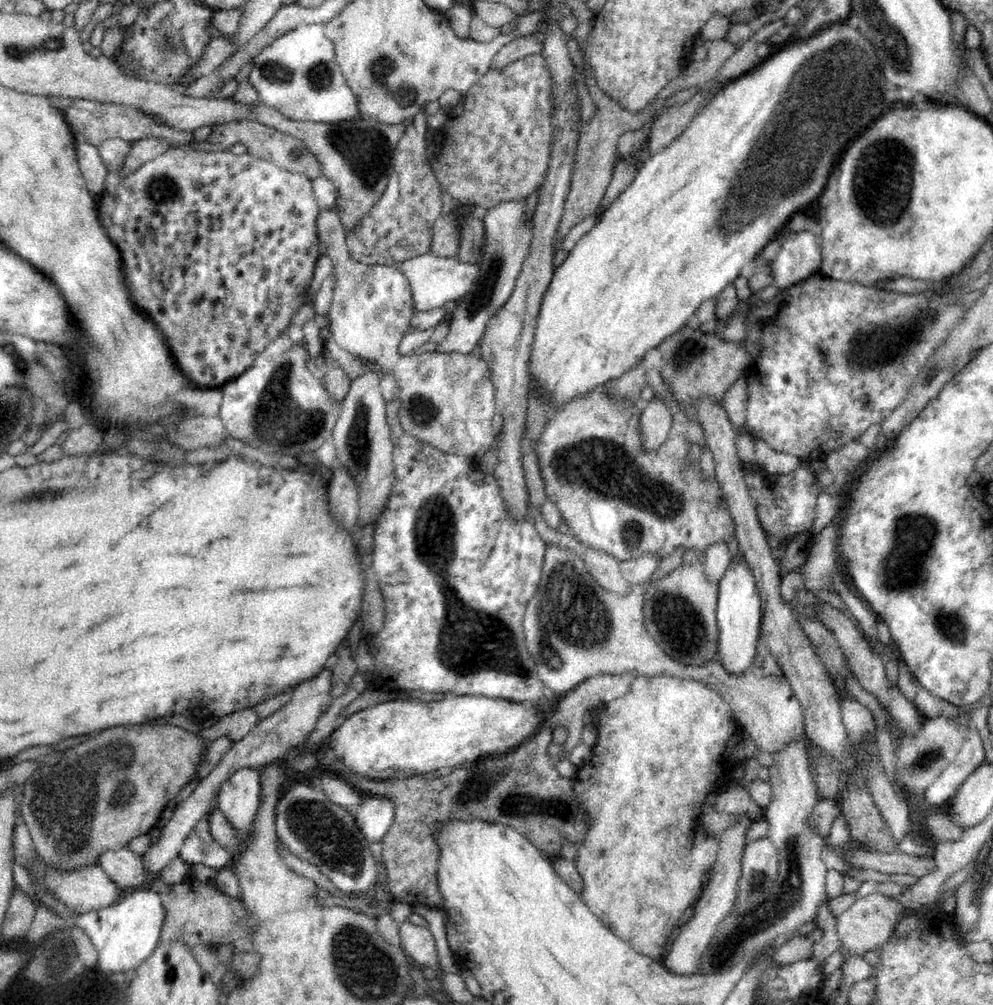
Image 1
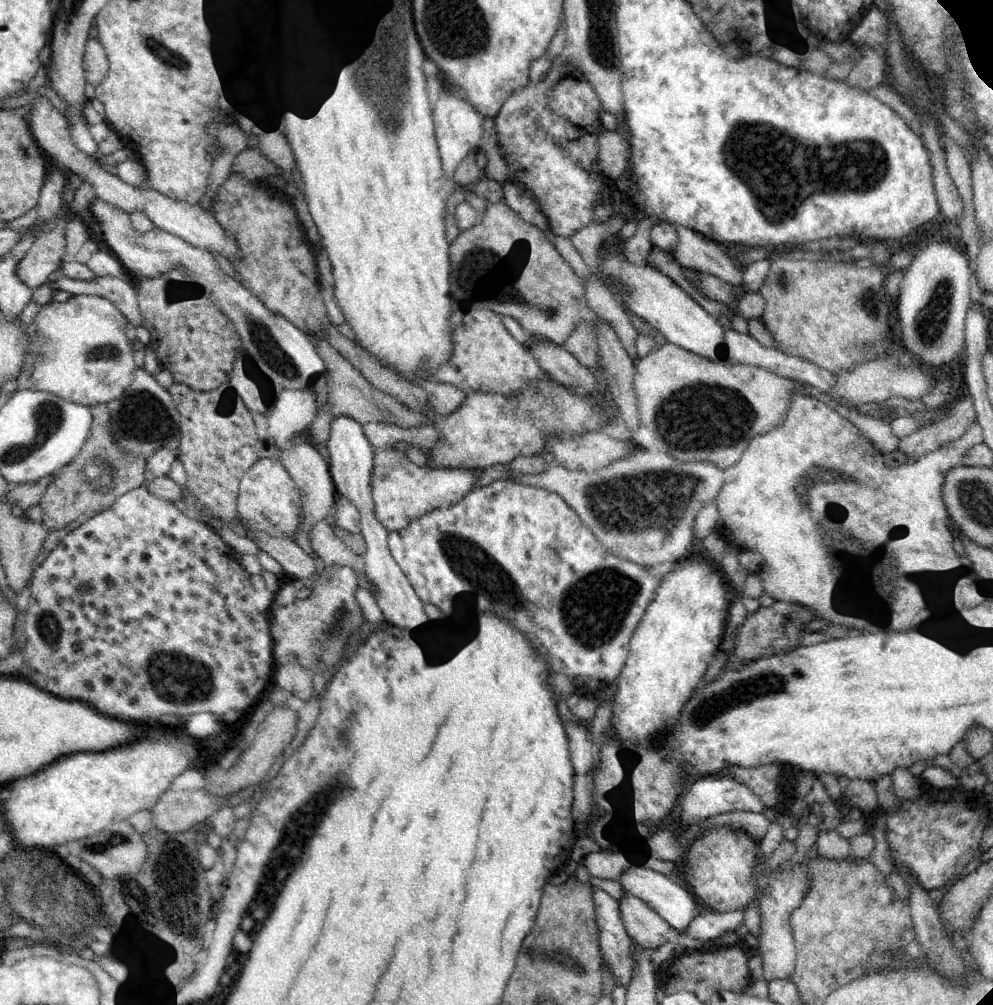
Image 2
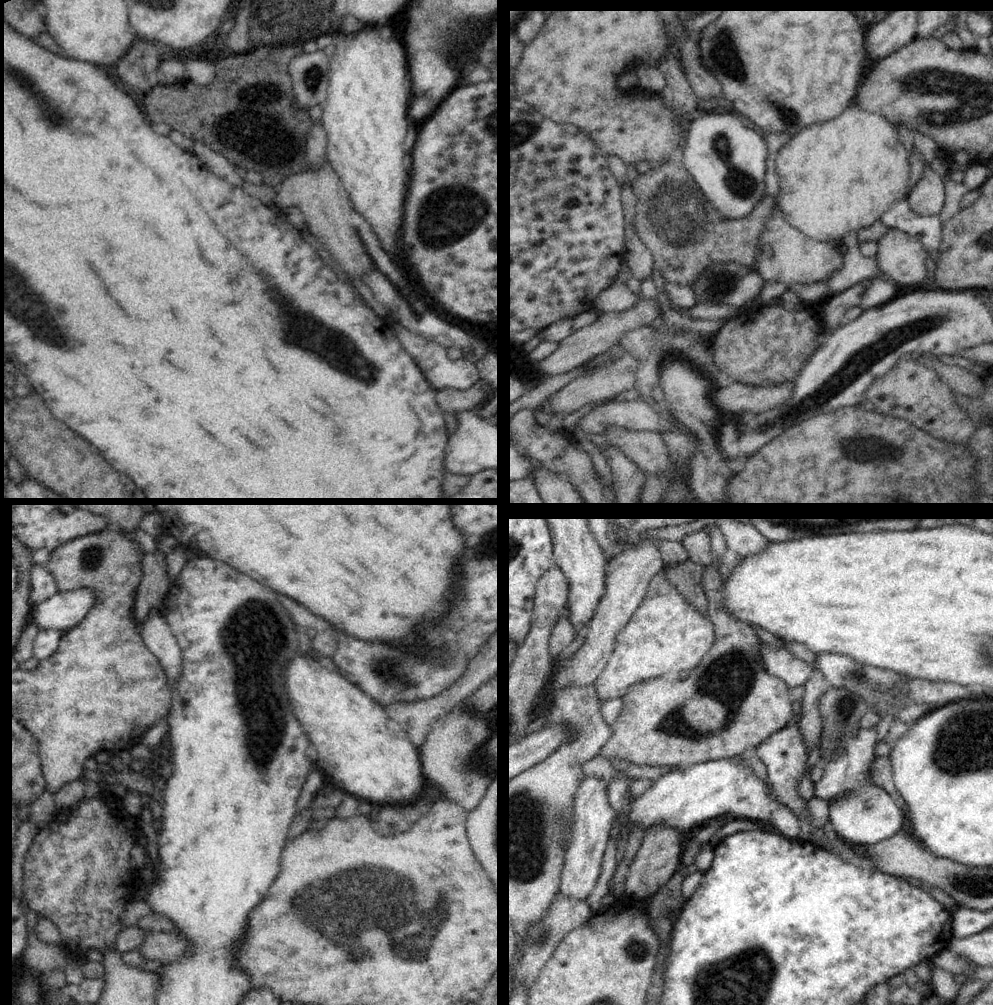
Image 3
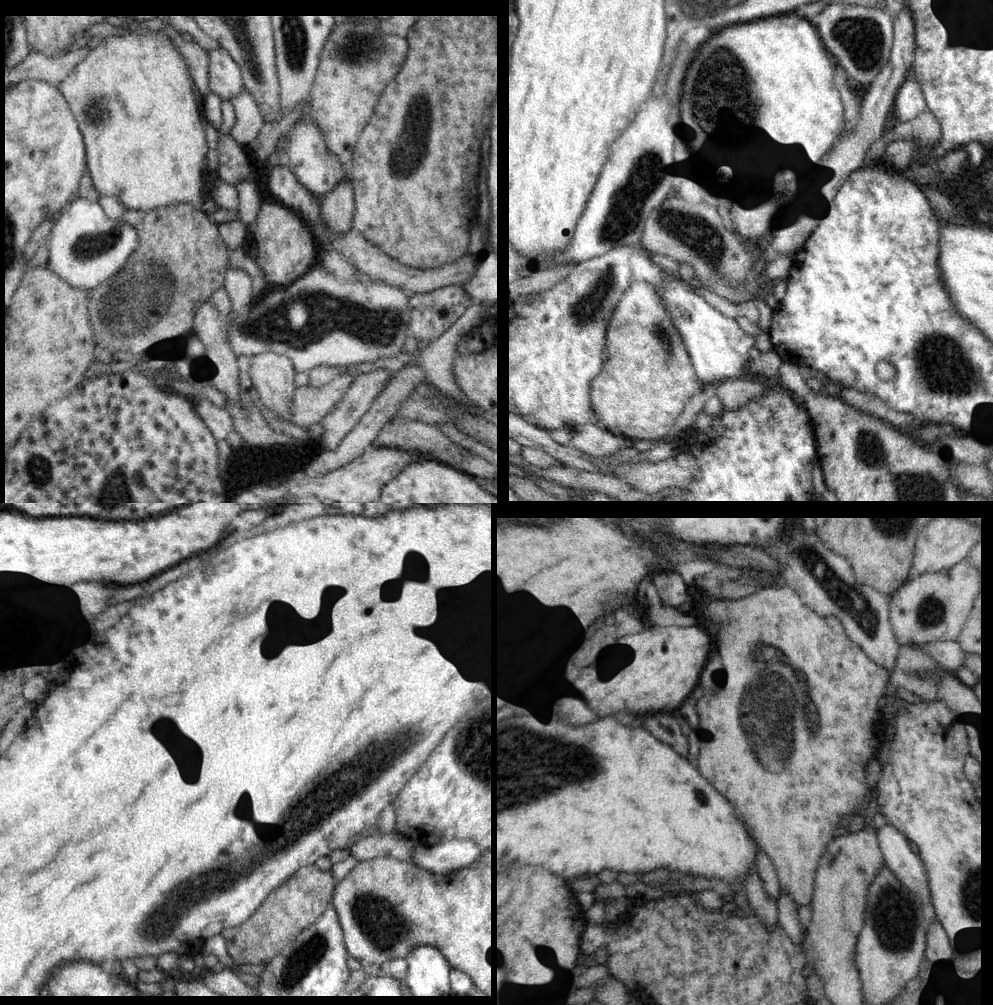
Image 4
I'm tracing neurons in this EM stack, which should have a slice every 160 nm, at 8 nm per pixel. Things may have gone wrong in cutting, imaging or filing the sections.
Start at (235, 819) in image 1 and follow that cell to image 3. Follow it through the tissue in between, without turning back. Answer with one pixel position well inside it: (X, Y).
(63, 612)

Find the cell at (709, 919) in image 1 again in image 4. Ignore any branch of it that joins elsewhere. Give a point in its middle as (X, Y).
(849, 863)

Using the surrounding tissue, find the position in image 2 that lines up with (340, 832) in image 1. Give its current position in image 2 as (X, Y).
(707, 823)

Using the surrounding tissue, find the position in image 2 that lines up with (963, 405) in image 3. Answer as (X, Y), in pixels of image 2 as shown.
(174, 150)

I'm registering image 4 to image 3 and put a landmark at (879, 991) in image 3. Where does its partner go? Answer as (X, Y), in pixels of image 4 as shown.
(934, 218)

